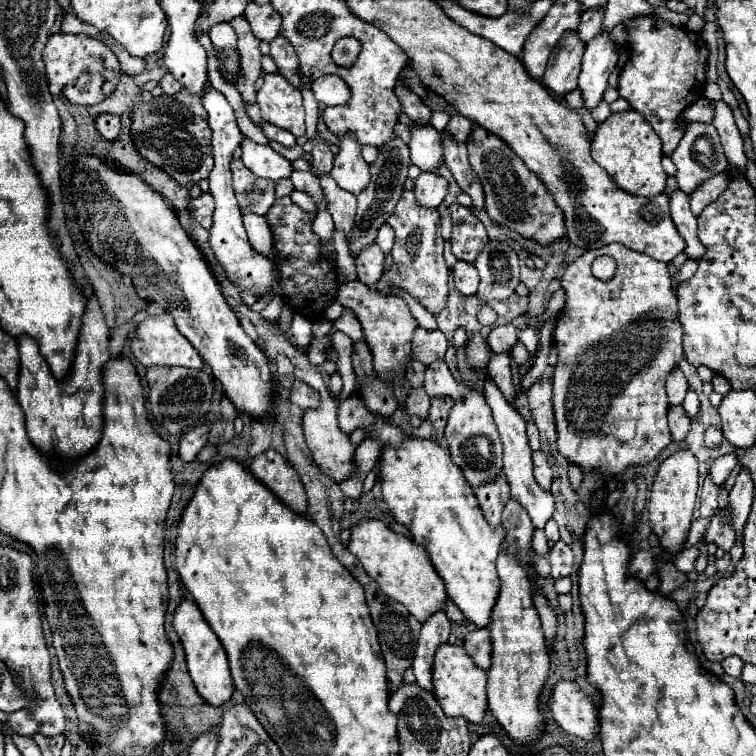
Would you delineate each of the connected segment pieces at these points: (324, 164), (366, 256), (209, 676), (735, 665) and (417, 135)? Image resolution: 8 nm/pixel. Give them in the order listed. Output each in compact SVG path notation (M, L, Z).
M316 143L312 147L312 161L310 161L310 171L314 175L326 175L332 171L334 165L334 155L326 143Z
M372 245L372 247L366 247L362 253L360 253L360 259L356 261L356 269L358 269L358 279L372 287L382 271L384 271L384 253L378 245Z
M188 599L180 603L180 607L174 613L174 629L180 635L182 647L186 651L188 671L192 675L192 681L196 683L198 693L204 697L206 703L210 703L214 707L228 703L232 699L232 693L234 693L234 683L232 683L230 669L228 669L228 657L226 657L226 651L224 651L220 639L216 639L216 633L202 619L196 603L192 603Z
M734 655L722 661L722 669L724 669L724 673L730 675L730 677L738 677L740 671L742 671L742 667L744 667L744 663L742 663L740 659L736 659Z
M410 127L410 159L422 171L436 173L444 163L442 135L434 127Z

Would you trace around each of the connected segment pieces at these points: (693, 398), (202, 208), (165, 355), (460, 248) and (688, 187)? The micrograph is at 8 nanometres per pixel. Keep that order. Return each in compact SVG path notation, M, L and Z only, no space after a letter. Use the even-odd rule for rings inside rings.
M690 389L690 391L686 393L686 399L684 399L682 407L684 407L684 411L688 411L686 415L694 421L694 419L696 419L696 415L698 415L698 393Z
M202 193L198 199L190 201L190 213L192 217L204 227L212 227L212 213L214 213L214 199L210 193Z
M160 313L160 315L148 315L132 333L130 339L132 345L132 353L134 357L144 365L144 367L152 367L152 365L182 365L182 367L192 367L192 369L202 369L202 359L198 355L198 351L186 341L186 337L176 329L174 319L170 313Z
M452 203L450 207L452 219L452 253L456 259L474 263L484 245L488 243L488 235L480 219L472 213L472 209Z
M692 123L686 127L684 139L672 153L678 167L676 181L680 191L690 195L706 179L726 171L726 157L720 147L720 137L710 123Z

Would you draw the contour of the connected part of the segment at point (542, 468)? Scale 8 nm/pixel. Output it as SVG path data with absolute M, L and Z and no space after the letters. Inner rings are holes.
M542 451L532 453L532 463L534 463L534 477L540 487L550 487L552 483L552 469L546 461L546 455Z

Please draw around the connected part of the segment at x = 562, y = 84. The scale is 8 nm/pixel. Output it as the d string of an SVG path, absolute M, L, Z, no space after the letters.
M576 31L562 35L548 59L546 73L542 77L546 89L560 97L576 89L576 75L580 75L580 55L584 55L584 47L586 45L580 43Z

